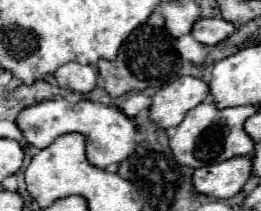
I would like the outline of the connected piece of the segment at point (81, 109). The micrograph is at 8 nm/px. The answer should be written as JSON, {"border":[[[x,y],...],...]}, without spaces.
{"border":[[[54,98],[46,102],[38,102],[30,108],[24,108],[16,116],[16,124],[26,140],[28,146],[34,148],[46,148],[52,144],[62,134],[78,132],[86,138],[86,152],[88,152],[88,162],[96,168],[106,168],[110,164],[118,164],[126,160],[134,148],[136,148],[136,124],[132,118],[124,116],[118,108],[114,106],[104,106],[100,102],[90,102],[90,100],[80,100],[76,104],[64,100],[64,98]]]}

